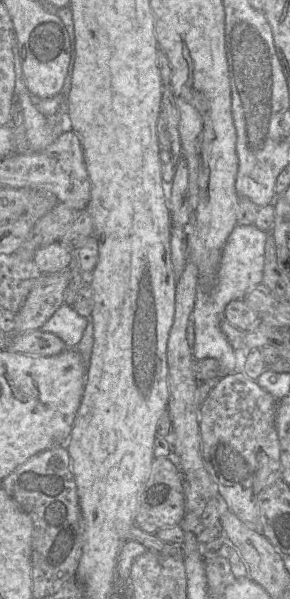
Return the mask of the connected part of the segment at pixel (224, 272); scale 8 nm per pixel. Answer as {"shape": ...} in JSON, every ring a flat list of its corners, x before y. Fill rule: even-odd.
{"shape":[[237,224,224,245,214,283,211,286,201,286,199,277,195,305,191,315,195,333,192,355,195,360,217,359,222,366,223,375,243,371,240,353,231,346,221,331,220,325,225,319,224,311,229,302,244,299,249,292,263,282,267,234,255,225]]}

